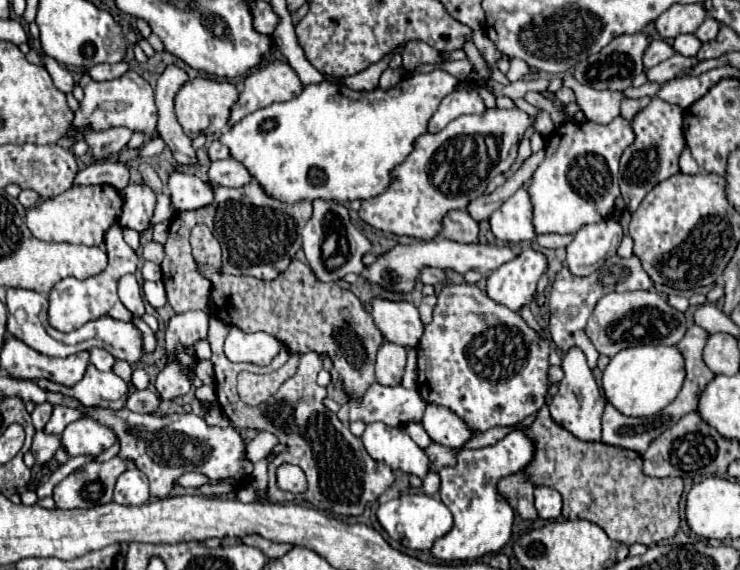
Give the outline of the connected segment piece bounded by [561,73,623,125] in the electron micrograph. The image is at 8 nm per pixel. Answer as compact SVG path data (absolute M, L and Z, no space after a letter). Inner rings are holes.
M563 73L563 87L569 87L575 91L577 103L581 107L581 111L585 113L585 117L589 121L607 125L611 123L617 115L619 115L619 103L623 99L623 93L617 91L597 91L589 85L581 85L573 79L573 75Z

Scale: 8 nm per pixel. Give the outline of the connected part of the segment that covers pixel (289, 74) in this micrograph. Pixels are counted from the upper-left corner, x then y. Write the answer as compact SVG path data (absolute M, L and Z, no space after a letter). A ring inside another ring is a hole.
M273 61L263 69L255 69L245 79L245 89L241 91L237 103L231 107L229 125L235 125L245 115L267 107L277 101L289 101L297 97L303 89L297 73L289 63Z

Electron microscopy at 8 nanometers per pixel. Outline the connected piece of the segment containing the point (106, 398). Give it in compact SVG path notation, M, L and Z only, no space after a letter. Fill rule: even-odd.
M93 365L87 367L83 379L73 387L57 385L49 379L39 379L37 385L45 391L53 391L53 393L61 393L65 397L77 399L85 407L113 405L115 409L121 409L129 395L129 385L119 375L115 375L113 371L107 371L107 373L99 371Z

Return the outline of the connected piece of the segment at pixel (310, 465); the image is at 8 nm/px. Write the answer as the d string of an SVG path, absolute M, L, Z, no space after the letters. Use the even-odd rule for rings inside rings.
M209 319L209 343L211 343L211 351L213 351L213 365L215 365L215 387L217 387L217 401L223 409L223 413L229 417L229 421L233 423L233 427L253 427L253 429L259 429L259 431L271 431L279 437L281 443L289 445L287 451L279 457L273 459L273 463L269 463L269 503L293 503L293 501L307 501L311 503L313 507L319 507L323 511L331 511L335 515L361 515L363 509L377 501L381 493L385 493L393 481L395 481L395 475L391 471L391 467L387 463L381 463L381 461L375 461L373 457L369 457L369 453L365 451L363 447L363 441L359 437L355 437L349 427L335 415L331 413L325 405L323 405L323 399L327 397L327 389L319 387L317 385L317 373L321 371L321 355L317 353L305 353L301 357L301 363L299 363L299 369L297 373L287 379L279 391L273 395L273 399L269 399L267 403L261 403L257 407L251 407L251 405L245 405L241 399L239 399L239 393L237 393L237 375L239 375L239 363L231 363L225 353L223 353L223 341L229 333L229 327L225 323L221 323L219 319ZM283 463L293 463L293 465L301 465L303 473L307 475L307 481L309 481L309 489L301 495L295 495L295 493L289 493L289 491L281 491L277 487L277 467L283 465Z

